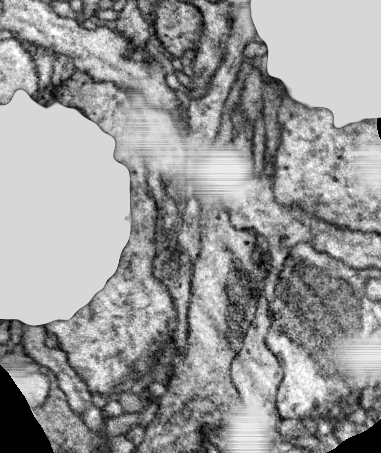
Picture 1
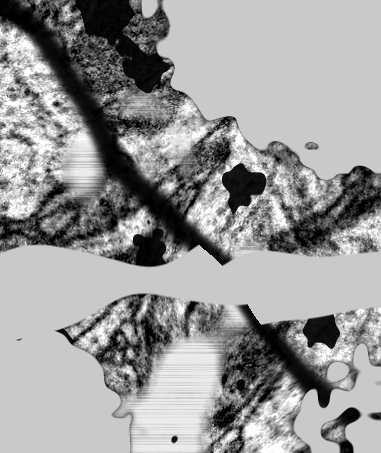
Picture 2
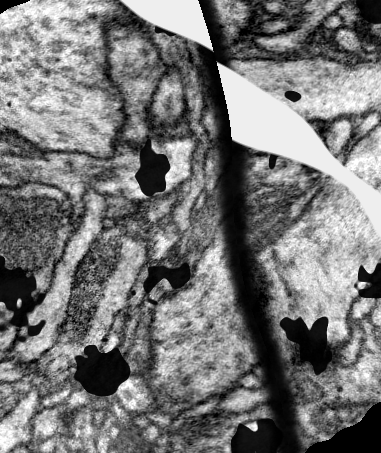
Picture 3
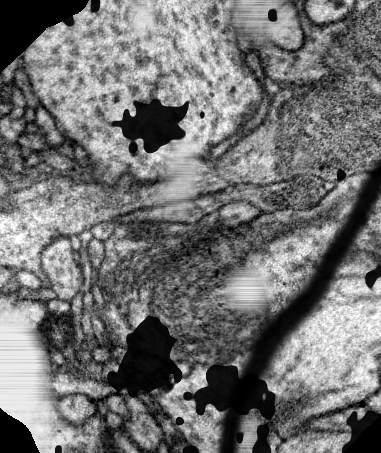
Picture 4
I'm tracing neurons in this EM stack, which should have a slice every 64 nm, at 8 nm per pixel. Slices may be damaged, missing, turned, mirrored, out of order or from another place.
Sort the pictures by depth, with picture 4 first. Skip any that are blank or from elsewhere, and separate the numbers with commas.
4, 2, 1, 3

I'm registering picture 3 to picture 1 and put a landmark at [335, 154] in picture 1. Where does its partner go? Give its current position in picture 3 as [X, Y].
[43, 104]

